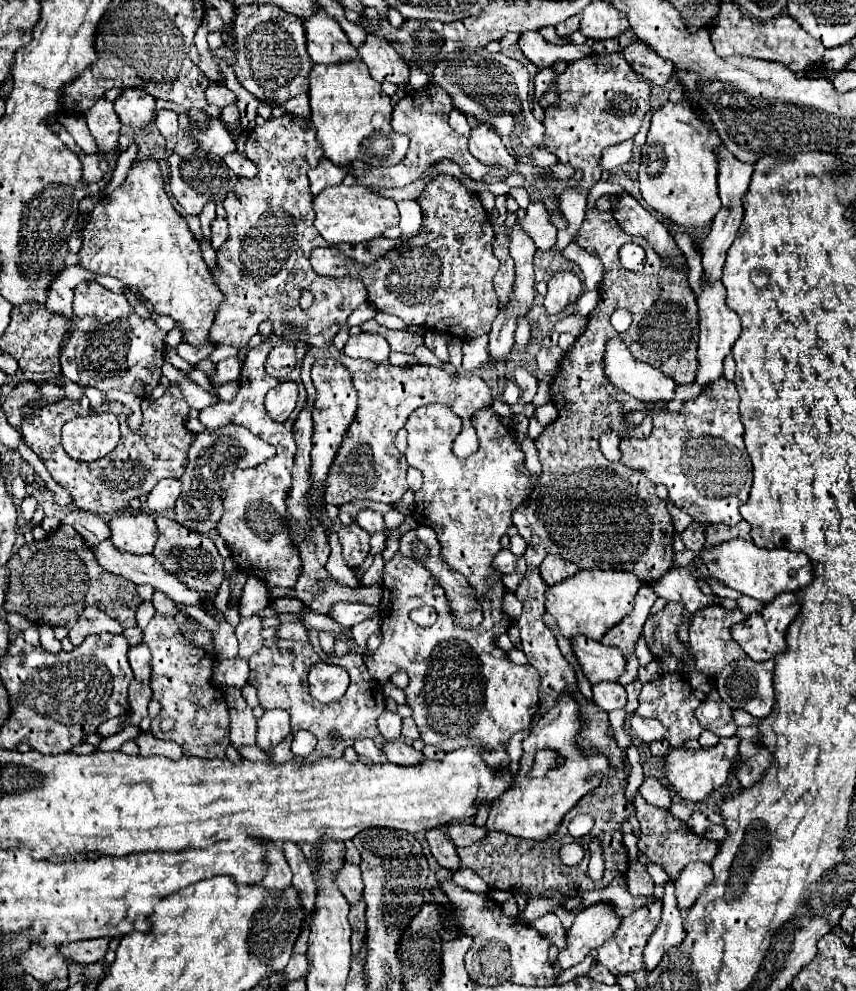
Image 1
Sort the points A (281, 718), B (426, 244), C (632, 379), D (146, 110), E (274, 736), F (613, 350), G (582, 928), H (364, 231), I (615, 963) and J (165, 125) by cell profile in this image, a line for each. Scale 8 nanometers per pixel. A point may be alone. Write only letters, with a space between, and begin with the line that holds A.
A E
B
C F
D
G
H
I
J

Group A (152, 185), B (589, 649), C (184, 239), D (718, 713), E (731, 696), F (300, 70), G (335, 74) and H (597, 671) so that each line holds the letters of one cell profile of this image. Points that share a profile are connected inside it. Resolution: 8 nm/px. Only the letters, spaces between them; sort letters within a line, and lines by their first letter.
A C
B H
D
E
F
G

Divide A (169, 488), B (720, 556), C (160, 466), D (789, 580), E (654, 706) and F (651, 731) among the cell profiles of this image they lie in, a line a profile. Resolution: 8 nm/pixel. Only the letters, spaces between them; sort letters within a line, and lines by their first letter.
A
B D
C
E
F

